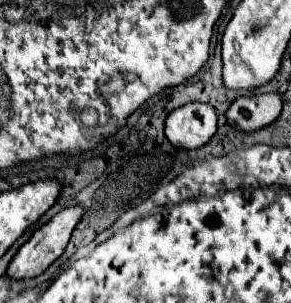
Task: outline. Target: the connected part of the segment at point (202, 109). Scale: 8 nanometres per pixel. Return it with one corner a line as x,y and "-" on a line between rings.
185,104
165,120
165,136
175,148
195,150
205,146
217,130
217,114
209,104

